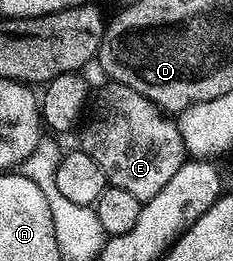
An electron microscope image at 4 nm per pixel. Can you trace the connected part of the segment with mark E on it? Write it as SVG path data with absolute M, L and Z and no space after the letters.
M108 81L106 85L96 94L90 108L87 112L87 120L90 124L85 129L82 127L80 151L95 158L99 170L103 170L106 181L112 187L119 190L127 190L127 194L135 194L139 201L150 200L171 182L175 170L179 170L181 165L187 160L187 140L181 132L172 124L170 117L162 112L156 104L139 94L137 90L132 90L129 86L123 86L122 83Z

